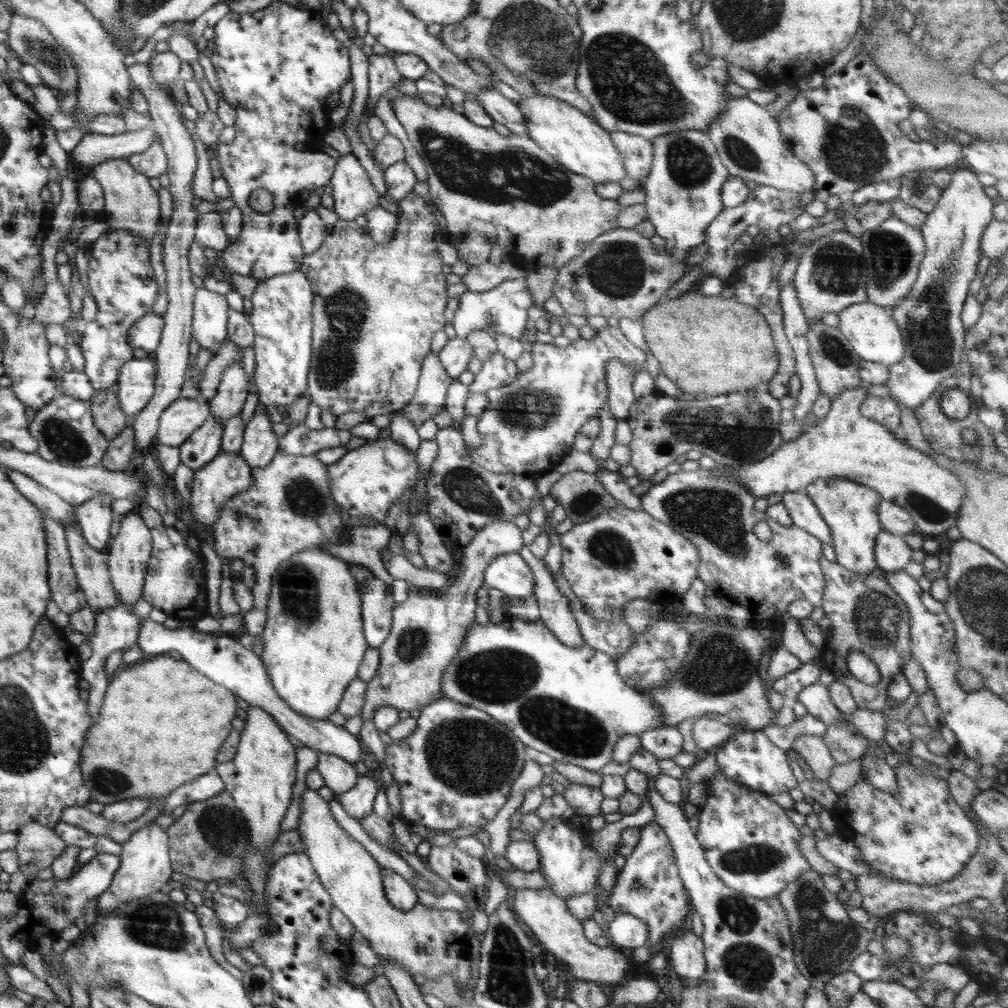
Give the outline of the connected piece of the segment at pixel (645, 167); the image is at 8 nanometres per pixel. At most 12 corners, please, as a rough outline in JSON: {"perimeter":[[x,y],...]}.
{"perimeter":[[611,132],[626,174],[641,183],[652,169],[652,143]]}

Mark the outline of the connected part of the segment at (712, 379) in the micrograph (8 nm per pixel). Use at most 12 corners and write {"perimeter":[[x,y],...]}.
{"perimeter":[[699,289],[640,319],[661,372],[713,397],[764,387],[762,314]]}

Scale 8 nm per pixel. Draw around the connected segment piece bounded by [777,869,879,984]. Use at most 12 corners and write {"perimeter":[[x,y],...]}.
{"perimeter":[[821,874],[778,893],[795,966],[810,981],[850,971],[878,931],[850,919]]}

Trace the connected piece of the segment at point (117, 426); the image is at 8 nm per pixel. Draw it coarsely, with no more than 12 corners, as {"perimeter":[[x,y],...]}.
{"perimeter":[[117,385],[95,390],[93,418],[109,440],[126,428]]}

